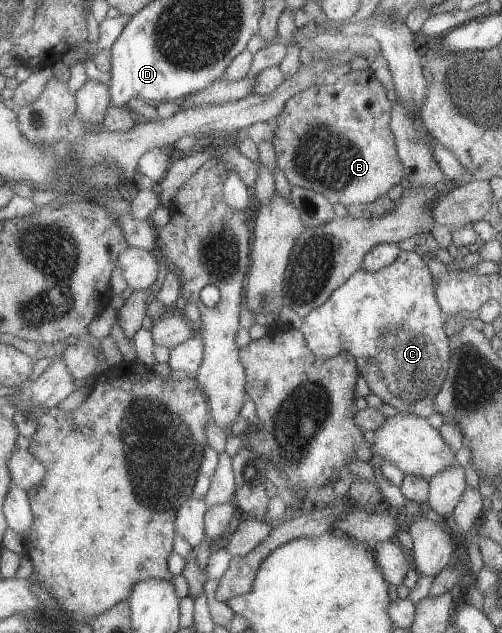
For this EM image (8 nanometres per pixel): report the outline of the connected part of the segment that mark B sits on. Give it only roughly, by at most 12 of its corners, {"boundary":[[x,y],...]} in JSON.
{"boundary":[[373,72],[291,95],[276,165],[331,205],[371,203],[404,169]]}

